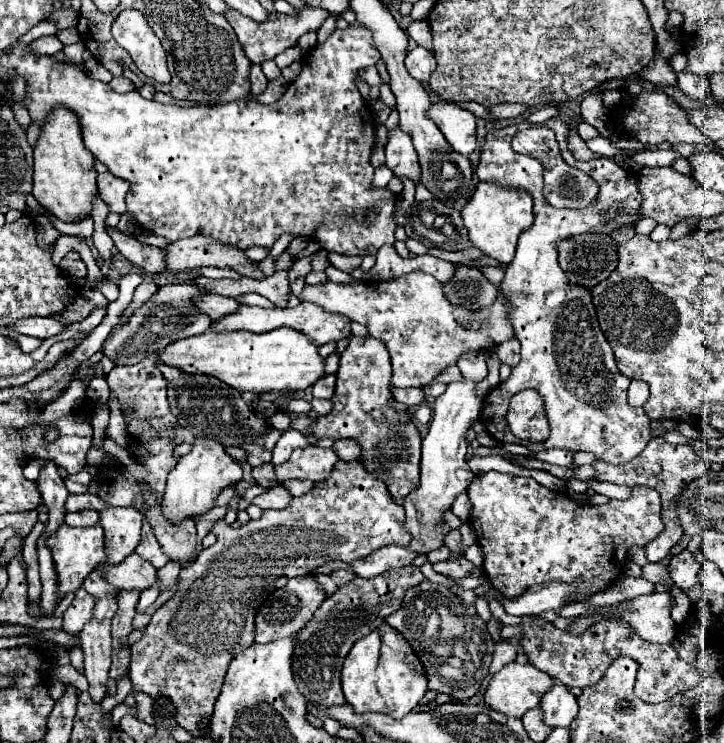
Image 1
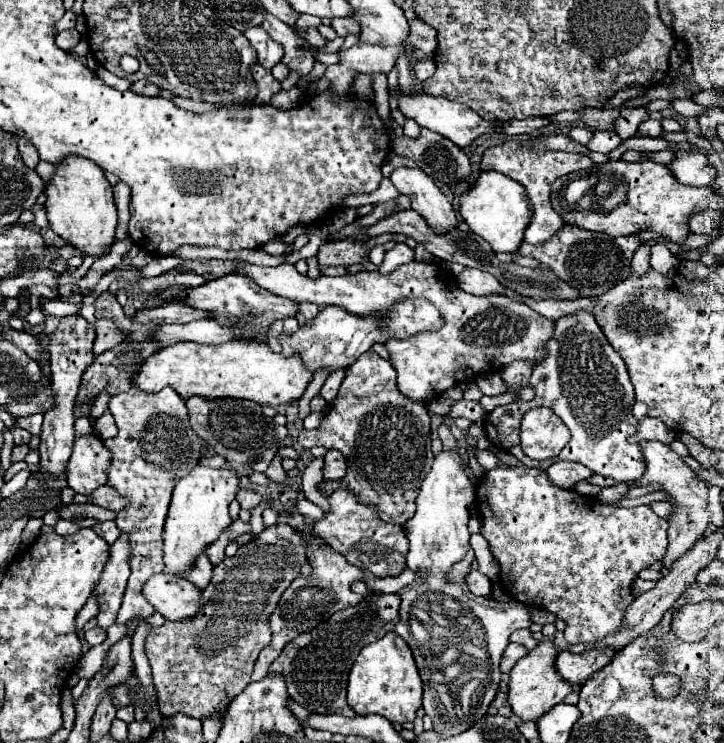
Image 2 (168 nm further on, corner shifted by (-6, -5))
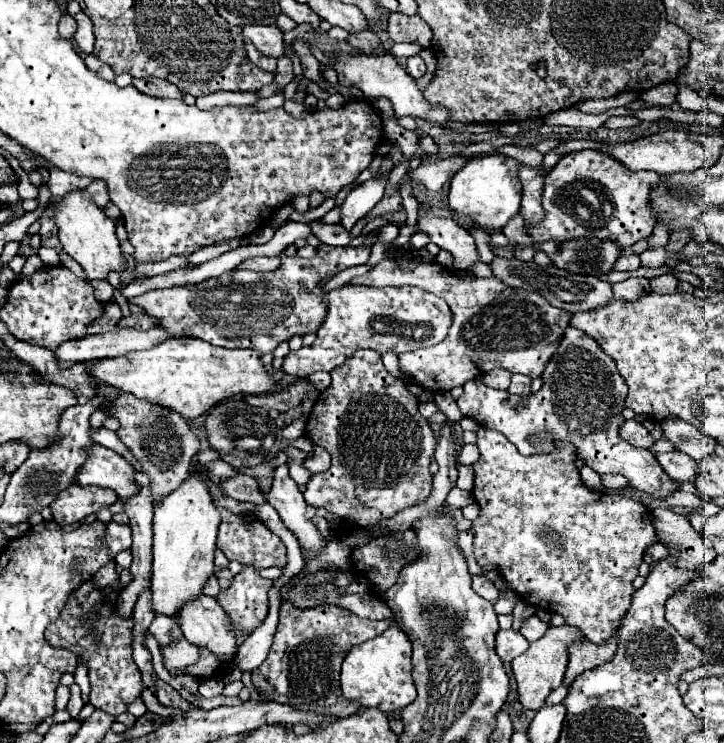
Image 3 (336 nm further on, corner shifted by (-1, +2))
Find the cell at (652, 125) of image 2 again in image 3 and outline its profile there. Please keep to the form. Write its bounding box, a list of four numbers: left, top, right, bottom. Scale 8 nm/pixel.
[604,116,640,130]

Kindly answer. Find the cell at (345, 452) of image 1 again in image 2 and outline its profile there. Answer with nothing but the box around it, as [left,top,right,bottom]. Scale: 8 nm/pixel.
[323,449,347,479]

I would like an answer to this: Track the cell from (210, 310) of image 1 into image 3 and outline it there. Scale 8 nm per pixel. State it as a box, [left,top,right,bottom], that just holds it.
[118,314,154,330]

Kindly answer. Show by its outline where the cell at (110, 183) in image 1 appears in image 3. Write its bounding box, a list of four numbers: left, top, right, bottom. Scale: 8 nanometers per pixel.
[84,180,110,208]

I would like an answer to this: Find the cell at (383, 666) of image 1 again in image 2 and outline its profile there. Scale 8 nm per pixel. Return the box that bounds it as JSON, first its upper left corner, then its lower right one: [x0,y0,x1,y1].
[347,631,423,723]

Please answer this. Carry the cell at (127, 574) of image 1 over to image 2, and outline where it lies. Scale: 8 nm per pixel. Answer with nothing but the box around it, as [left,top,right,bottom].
[141,575,201,621]

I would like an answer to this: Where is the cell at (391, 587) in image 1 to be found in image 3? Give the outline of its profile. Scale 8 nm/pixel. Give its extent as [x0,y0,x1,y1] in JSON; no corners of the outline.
[252,604,392,718]

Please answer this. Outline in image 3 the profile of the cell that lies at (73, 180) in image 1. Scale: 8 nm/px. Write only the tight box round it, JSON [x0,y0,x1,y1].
[56,190,126,280]

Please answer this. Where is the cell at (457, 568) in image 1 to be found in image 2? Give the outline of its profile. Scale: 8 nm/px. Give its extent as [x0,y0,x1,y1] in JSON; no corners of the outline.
[465,571,491,595]

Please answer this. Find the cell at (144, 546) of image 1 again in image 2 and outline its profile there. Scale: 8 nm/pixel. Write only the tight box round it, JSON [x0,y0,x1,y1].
[103,387,201,623]

